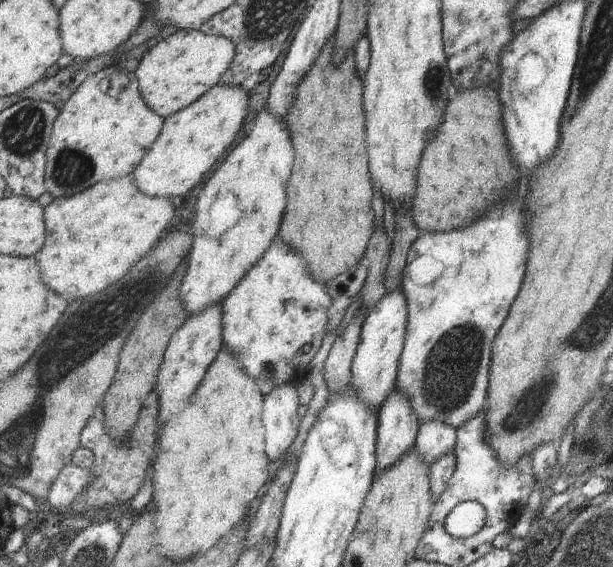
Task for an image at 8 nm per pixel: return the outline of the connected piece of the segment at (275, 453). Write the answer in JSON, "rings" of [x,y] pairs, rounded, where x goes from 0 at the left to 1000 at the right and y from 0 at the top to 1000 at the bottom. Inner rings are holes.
{"rings":[[[462,677],[434,698],[429,744],[434,751],[434,795],[442,815],[455,818],[488,765],[488,695],[485,681]]]}

